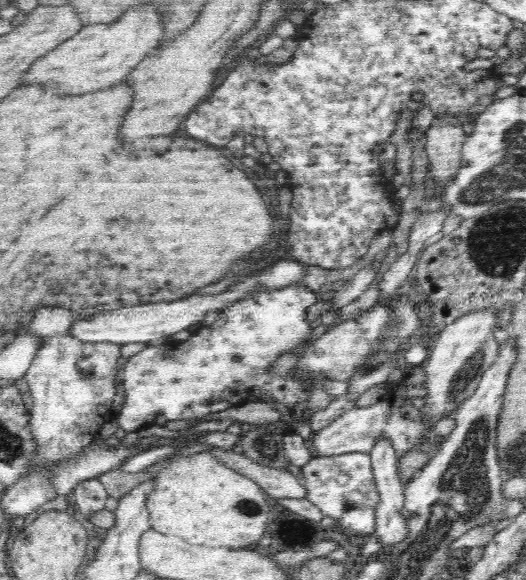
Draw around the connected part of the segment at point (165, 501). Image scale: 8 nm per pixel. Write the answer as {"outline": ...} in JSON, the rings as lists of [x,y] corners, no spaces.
{"outline":[[[212,453],[176,457],[153,476],[155,487],[146,499],[152,529],[210,548],[244,550],[260,542],[272,501],[252,479],[230,469]]]}

